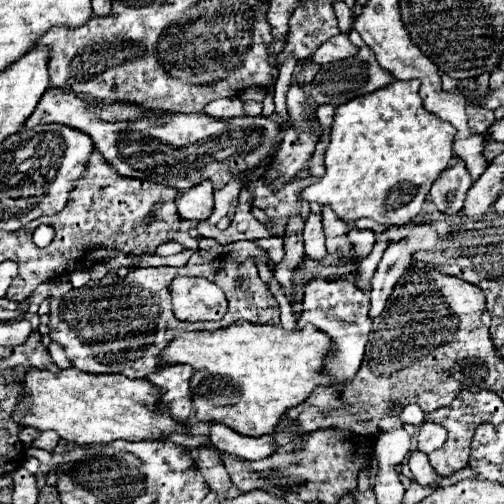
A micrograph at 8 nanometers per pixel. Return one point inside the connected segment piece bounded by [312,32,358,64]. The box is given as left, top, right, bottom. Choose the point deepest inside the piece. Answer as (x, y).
(338, 48)

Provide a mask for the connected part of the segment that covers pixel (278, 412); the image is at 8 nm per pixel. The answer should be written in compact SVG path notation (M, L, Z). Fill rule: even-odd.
M232 324L214 332L184 332L172 340L160 354L164 364L188 364L194 370L190 380L192 404L196 410L196 420L210 424L224 424L244 436L264 436L270 434L276 424L280 424L284 412L300 402L304 402L318 384L328 384L328 378L320 376L324 356L330 348L330 338L324 336L316 326L308 324L302 330L284 330L282 326L264 324Z

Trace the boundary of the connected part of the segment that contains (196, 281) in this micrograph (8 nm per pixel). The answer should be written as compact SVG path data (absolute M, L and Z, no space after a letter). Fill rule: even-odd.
M174 278L170 292L178 320L220 320L228 306L224 292L202 278Z

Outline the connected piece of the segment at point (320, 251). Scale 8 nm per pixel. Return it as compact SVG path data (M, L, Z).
M310 214L304 226L304 246L306 256L322 262L326 258L326 246L324 246L324 232L322 232L322 218L316 214Z

